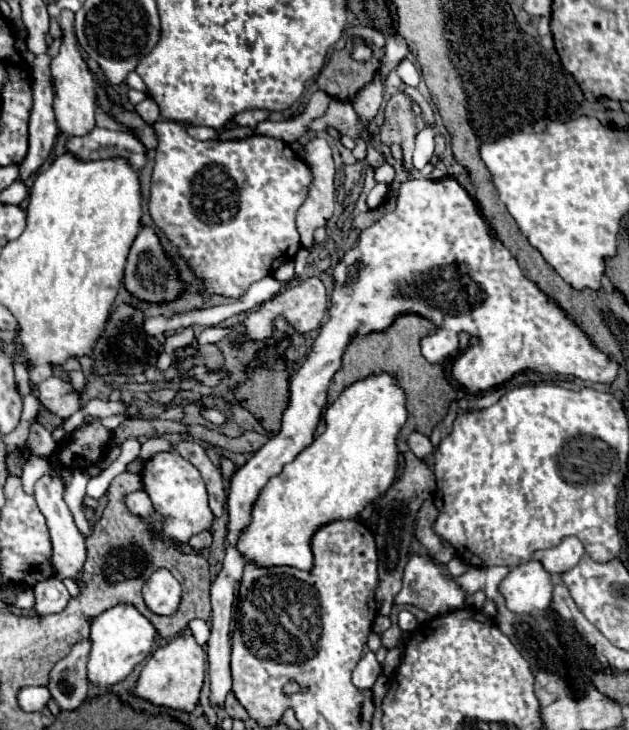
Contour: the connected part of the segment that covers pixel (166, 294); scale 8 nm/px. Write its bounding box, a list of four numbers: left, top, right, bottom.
[123,227,183,301]

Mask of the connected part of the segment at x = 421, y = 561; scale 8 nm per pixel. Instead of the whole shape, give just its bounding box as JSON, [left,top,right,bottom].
[395,555,465,617]

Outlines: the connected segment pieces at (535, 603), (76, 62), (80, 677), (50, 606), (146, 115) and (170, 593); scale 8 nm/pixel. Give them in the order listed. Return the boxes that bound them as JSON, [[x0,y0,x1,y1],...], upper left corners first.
[[499,561,551,615],[51,11,95,135],[47,641,91,711],[33,577,71,615],[135,97,161,123],[141,579,181,617]]

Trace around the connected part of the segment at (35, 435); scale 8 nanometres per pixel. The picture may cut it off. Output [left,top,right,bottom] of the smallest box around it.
[29,421,57,459]

